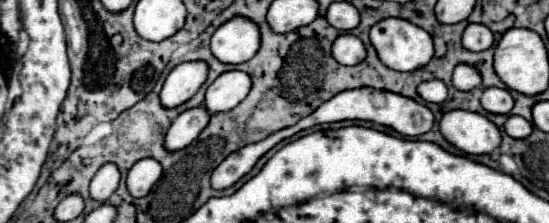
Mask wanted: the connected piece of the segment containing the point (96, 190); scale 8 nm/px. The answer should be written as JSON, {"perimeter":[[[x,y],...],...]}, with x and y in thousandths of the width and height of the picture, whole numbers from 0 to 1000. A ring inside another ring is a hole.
{"perimeter":[[[189,735],[164,816],[164,888],[175,906],[193,906],[215,843],[219,771],[208,735]]]}

